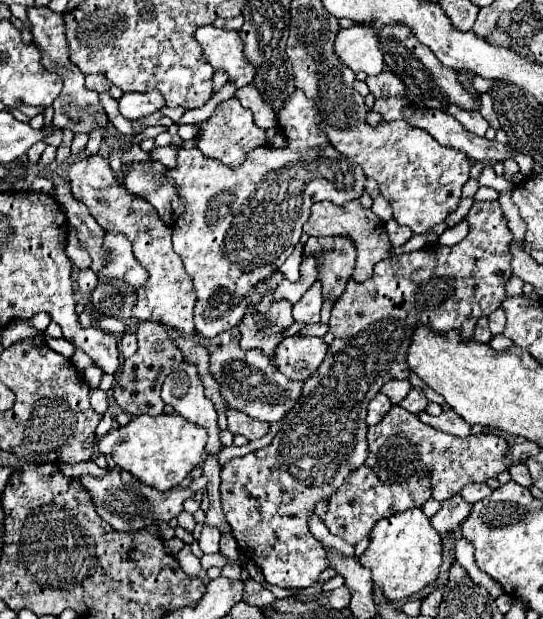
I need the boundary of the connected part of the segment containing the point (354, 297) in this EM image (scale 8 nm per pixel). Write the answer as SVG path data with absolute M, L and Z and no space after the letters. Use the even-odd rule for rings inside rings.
M474 201L468 213L470 233L454 247L426 245L424 249L396 255L376 263L372 279L362 283L350 279L344 293L334 303L330 317L330 333L334 335L326 359L318 371L304 383L300 401L284 417L282 429L274 435L272 443L256 453L230 459L222 467L220 501L226 521L238 541L244 557L256 561L268 583L278 587L310 587L318 583L320 573L328 567L328 557L322 543L310 533L308 519L318 501L330 499L344 479L364 463L368 455L366 441L366 407L380 387L390 379L408 379L410 367L406 363L408 347L416 325L426 325L444 335L450 329L460 333L462 341L472 339L474 325L480 317L496 311L506 293L506 281L512 277L512 255L508 251L512 233L506 225L498 201Z

